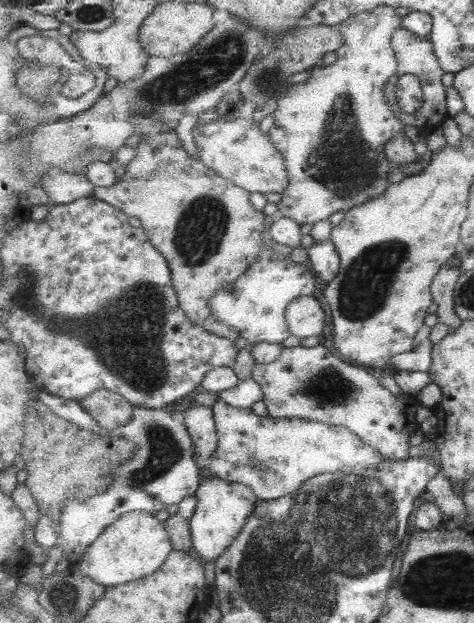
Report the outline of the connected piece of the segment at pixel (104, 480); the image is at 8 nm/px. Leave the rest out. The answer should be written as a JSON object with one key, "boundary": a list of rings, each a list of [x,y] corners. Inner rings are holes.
{"boundary":[[[30,399],[28,406],[28,417],[26,420],[27,435],[24,439],[24,447],[20,453],[20,467],[24,468],[29,477],[24,483],[32,491],[34,499],[38,502],[41,514],[50,516],[54,522],[56,532],[60,533],[60,522],[64,516],[64,504],[70,501],[86,500],[98,492],[104,492],[112,484],[112,472],[126,460],[136,455],[138,445],[128,439],[112,438],[106,435],[98,435],[91,431],[81,429],[78,425],[60,417],[52,412],[39,400]]]}

